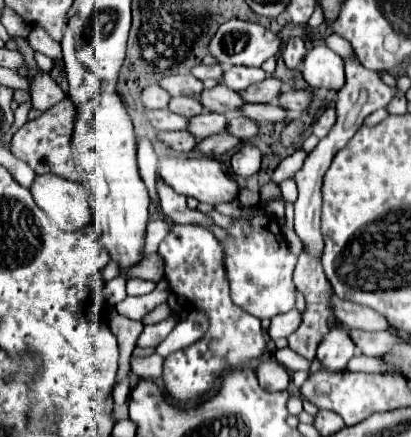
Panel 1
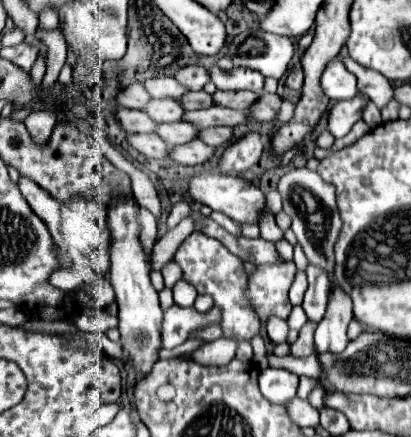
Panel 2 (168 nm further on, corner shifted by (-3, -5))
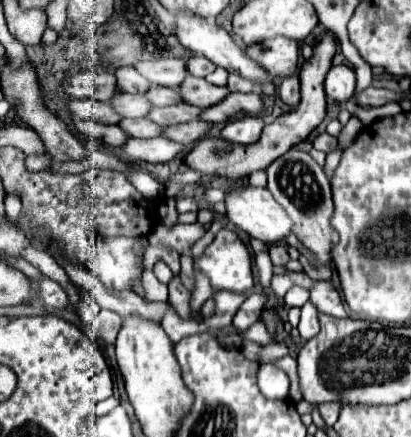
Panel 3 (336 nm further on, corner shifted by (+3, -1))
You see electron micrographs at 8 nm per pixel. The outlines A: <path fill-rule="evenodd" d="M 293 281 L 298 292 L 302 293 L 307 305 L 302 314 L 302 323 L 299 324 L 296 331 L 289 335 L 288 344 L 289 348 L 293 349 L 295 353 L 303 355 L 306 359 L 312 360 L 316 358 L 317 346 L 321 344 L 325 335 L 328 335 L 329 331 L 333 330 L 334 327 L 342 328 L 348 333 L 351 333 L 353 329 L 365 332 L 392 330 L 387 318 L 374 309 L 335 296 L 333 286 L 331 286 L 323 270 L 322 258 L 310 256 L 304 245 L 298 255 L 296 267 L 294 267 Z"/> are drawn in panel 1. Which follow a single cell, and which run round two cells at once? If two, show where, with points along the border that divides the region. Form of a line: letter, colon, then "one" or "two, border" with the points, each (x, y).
A: two, border (334, 295), (330, 299), (332, 310), (351, 330)

